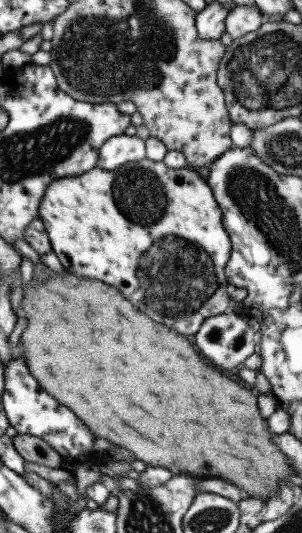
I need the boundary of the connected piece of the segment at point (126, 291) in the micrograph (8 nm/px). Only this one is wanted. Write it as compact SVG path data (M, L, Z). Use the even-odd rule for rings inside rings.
M140 160L140 162L132 162L116 167L114 170L101 169L96 166L91 171L83 172L82 175L65 176L62 179L53 180L47 184L45 195L39 204L39 219L44 223L51 249L60 258L62 266L78 276L84 278L94 278L94 280L102 280L110 286L116 286L120 290L120 294L130 300L140 312L144 312L148 318L174 328L178 334L184 334L191 338L201 327L201 324L210 318L230 311L233 298L228 297L227 276L225 273L231 255L231 242L228 232L223 225L223 212L216 202L213 190L207 183L207 180L200 177L193 168L184 167L181 169L168 168L164 162L152 162L152 160Z

